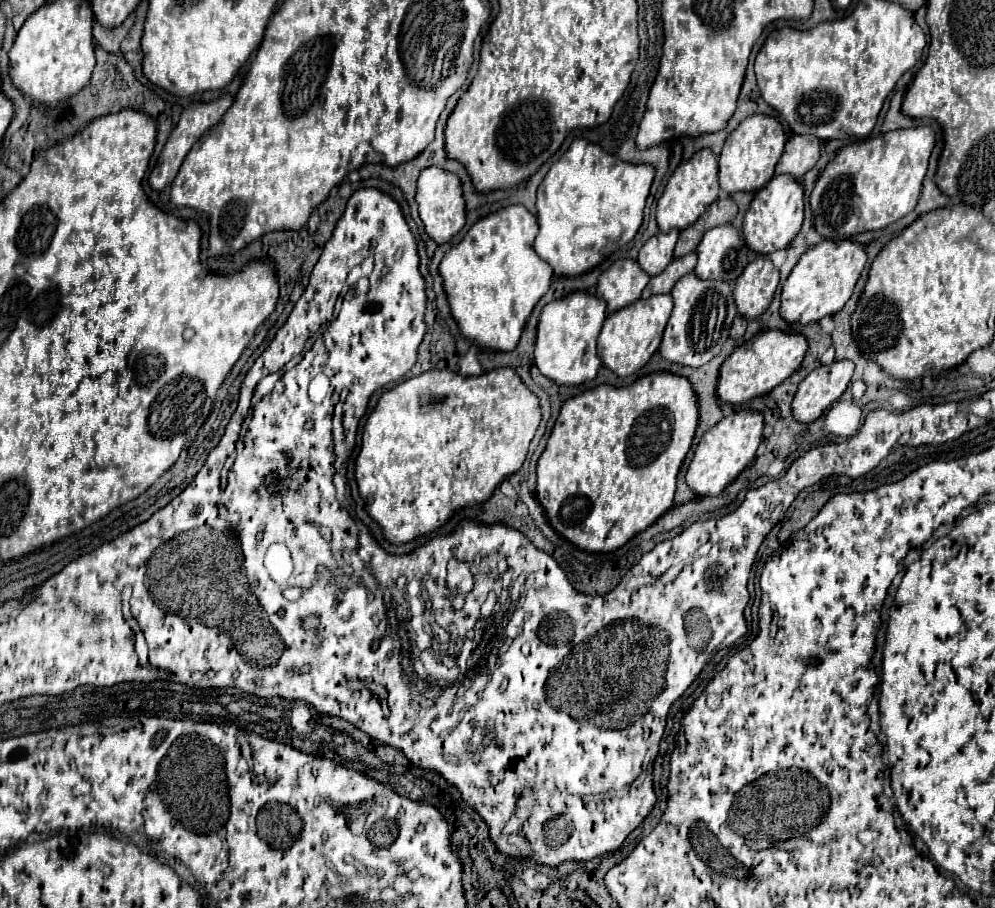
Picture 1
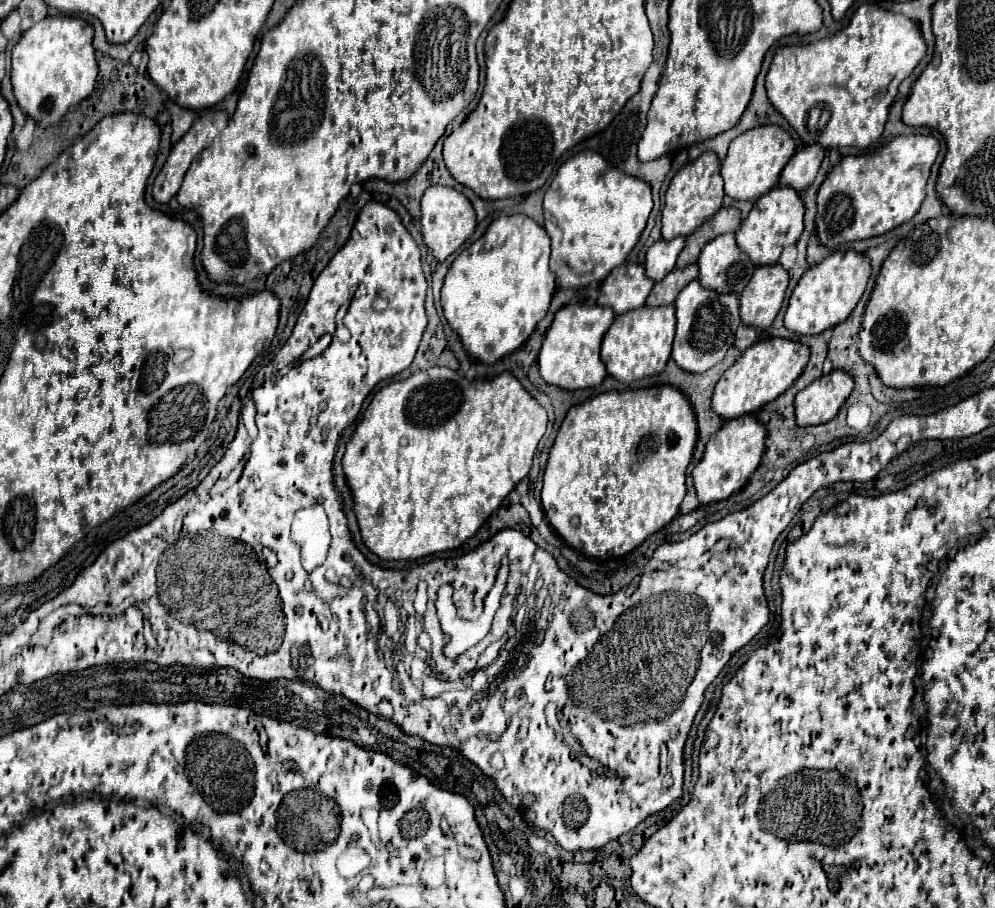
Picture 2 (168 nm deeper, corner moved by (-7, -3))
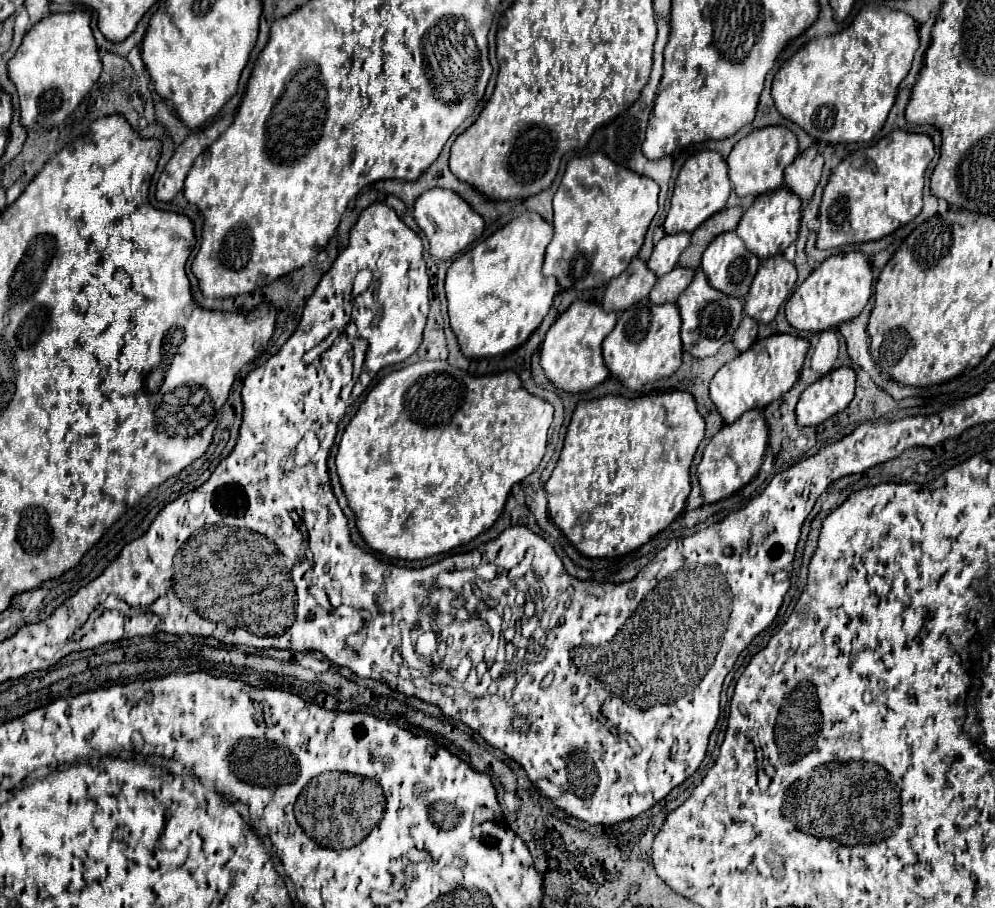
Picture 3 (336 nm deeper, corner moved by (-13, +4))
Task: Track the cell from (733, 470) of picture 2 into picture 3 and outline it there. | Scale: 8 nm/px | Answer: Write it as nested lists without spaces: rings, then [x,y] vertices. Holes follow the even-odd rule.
[[[747,411],[735,423],[721,427],[721,431],[705,447],[703,459],[697,465],[699,485],[707,505],[729,497],[737,489],[745,487],[757,475],[761,467],[761,459],[767,449],[767,437],[769,437],[769,431],[761,411]]]

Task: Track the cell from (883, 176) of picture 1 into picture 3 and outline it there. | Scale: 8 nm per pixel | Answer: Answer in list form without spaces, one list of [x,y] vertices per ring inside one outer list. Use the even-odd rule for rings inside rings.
[[[895,129],[889,135],[889,143],[873,145],[873,147],[863,147],[861,151],[853,151],[847,159],[843,159],[831,173],[829,183],[825,185],[823,191],[823,201],[819,209],[819,233],[815,247],[817,249],[833,249],[841,247],[847,243],[865,243],[865,241],[877,241],[899,227],[907,225],[913,221],[923,207],[923,181],[925,181],[925,171],[931,159],[935,157],[935,147],[929,135],[923,133],[907,133],[903,129]]]

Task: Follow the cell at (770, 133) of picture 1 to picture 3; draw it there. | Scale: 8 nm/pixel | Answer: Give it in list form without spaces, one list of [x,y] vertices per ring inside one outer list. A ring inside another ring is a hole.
[[[763,127],[759,131],[753,131],[751,135],[743,137],[727,157],[729,165],[729,177],[735,185],[735,191],[739,197],[745,195],[763,195],[767,191],[775,191],[783,185],[783,173],[785,167],[789,167],[799,153],[799,143],[795,133],[791,133],[787,127]]]

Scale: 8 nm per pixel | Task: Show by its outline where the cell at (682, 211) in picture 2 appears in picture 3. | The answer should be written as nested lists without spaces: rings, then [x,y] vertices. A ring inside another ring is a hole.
[[[701,151],[685,161],[675,181],[675,191],[671,197],[671,207],[665,217],[665,233],[693,233],[705,219],[715,215],[727,205],[731,193],[731,179],[727,173],[727,163],[717,151]]]

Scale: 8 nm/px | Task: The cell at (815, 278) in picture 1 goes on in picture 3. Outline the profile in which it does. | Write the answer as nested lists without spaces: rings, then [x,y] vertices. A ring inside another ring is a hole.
[[[849,251],[833,255],[825,259],[789,297],[785,305],[787,321],[797,331],[813,331],[813,333],[821,333],[839,327],[841,323],[853,321],[865,309],[871,297],[871,285],[873,285],[871,265],[863,253]]]

